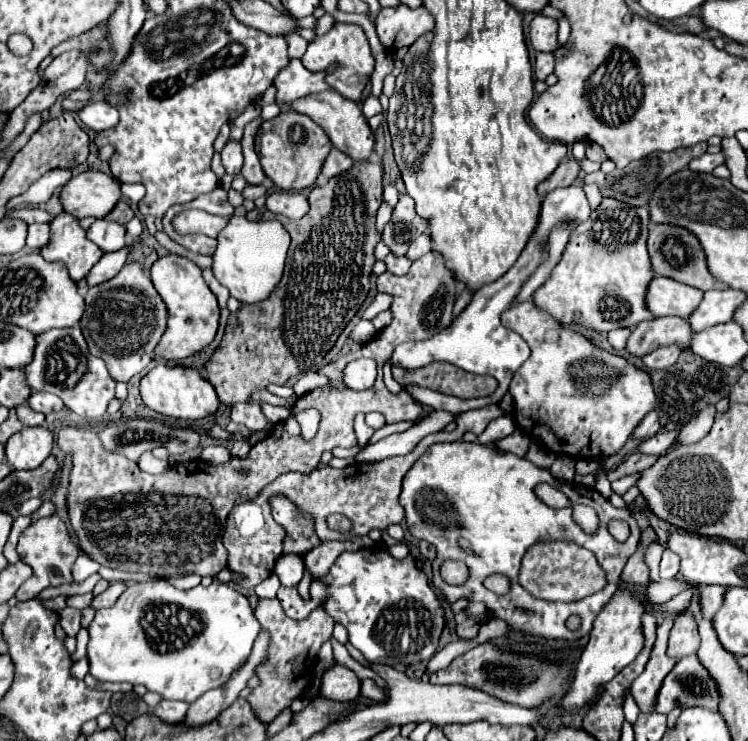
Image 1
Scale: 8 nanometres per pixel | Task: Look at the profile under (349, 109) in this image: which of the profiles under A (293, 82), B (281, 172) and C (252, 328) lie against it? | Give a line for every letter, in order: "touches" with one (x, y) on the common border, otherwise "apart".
A: touches (307, 94)
B: touches (314, 122)
C: touches (363, 159)

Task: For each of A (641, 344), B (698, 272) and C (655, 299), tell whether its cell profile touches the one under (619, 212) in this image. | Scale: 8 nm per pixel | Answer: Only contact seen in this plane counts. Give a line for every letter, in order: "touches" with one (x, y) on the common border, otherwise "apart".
A: touches (643, 320)
B: touches (647, 249)
C: touches (644, 297)

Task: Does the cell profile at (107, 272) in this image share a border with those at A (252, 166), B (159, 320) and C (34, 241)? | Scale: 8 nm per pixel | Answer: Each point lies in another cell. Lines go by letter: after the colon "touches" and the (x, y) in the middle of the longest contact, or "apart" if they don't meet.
A: apart
B: touches (111, 277)
C: apart

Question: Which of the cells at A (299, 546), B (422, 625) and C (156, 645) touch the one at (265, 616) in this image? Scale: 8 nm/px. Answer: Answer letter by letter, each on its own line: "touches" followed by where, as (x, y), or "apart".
A: apart
B: touches (327, 614)
C: touches (257, 620)

